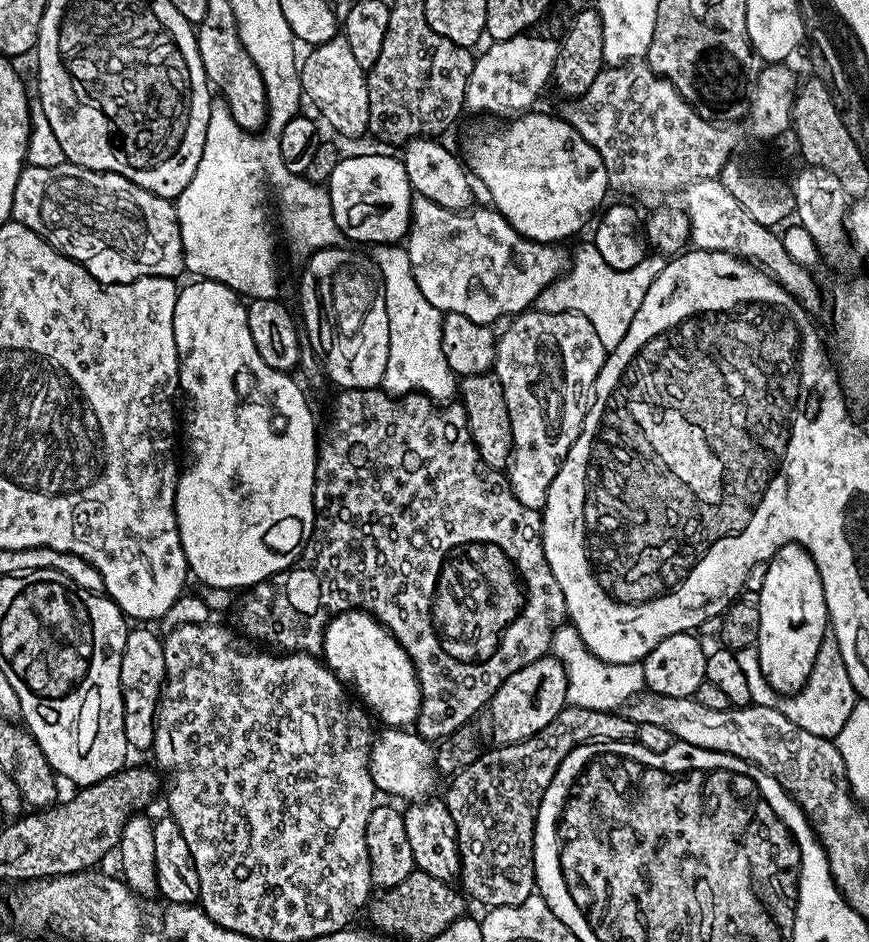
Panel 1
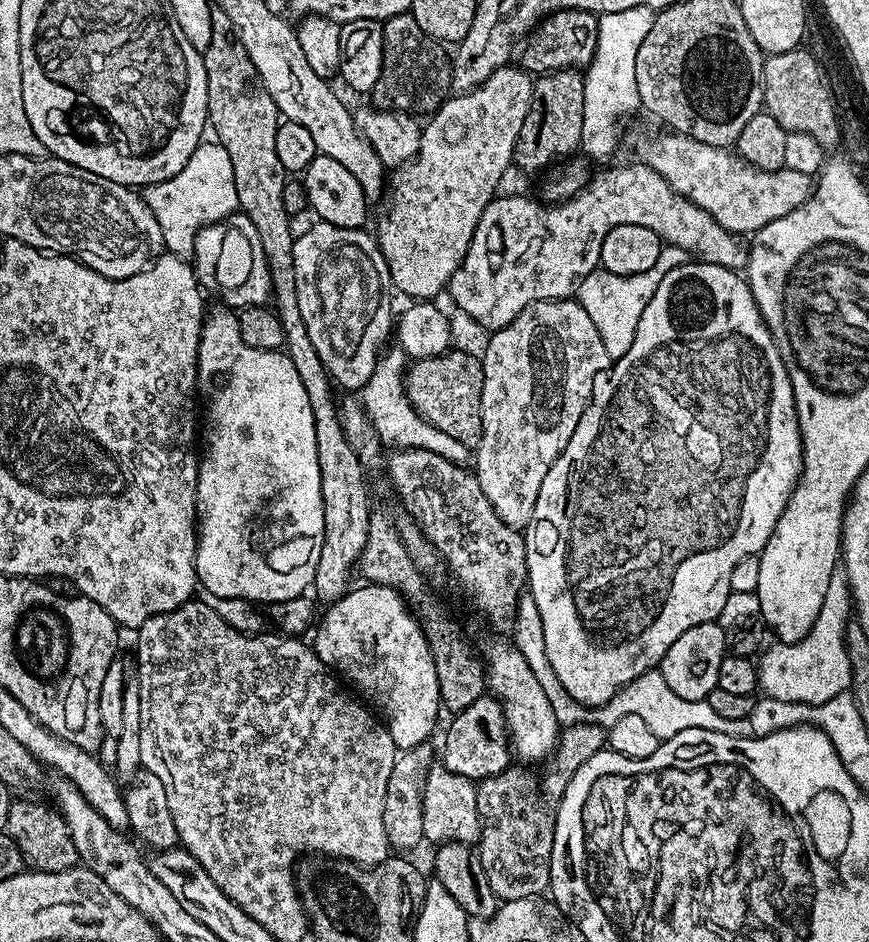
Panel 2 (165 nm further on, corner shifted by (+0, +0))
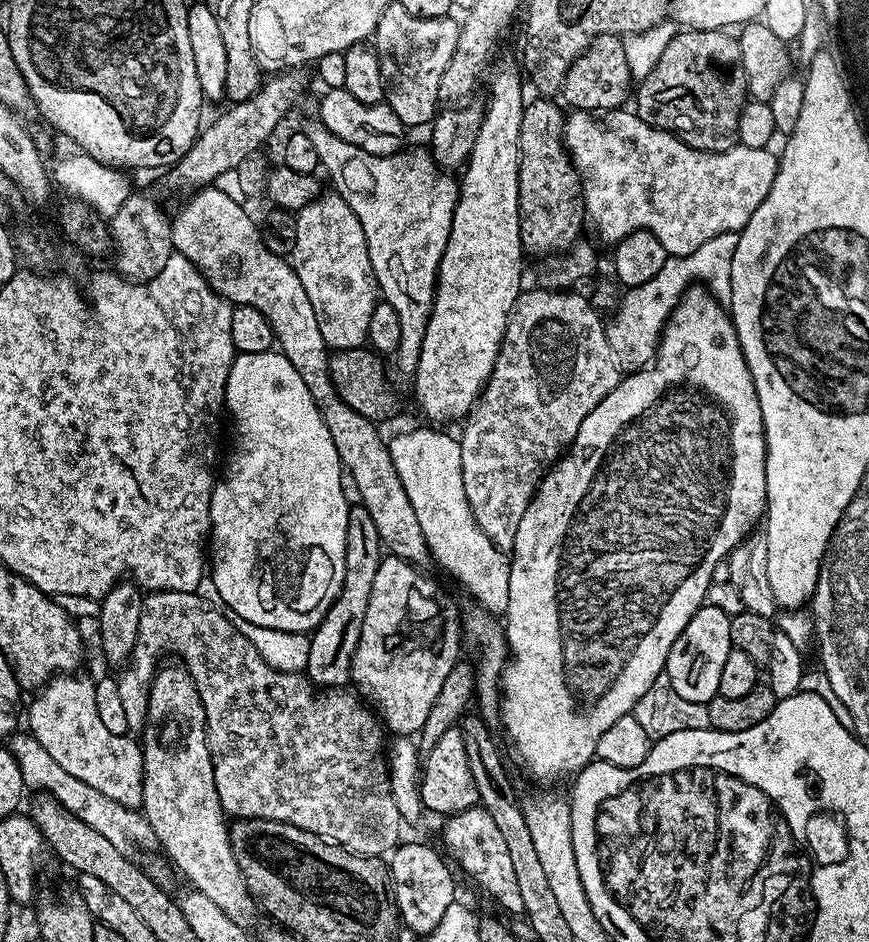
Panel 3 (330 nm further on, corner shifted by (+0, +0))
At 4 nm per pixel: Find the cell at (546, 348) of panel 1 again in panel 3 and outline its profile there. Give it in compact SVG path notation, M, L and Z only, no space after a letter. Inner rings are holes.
M576 290L539 291L521 291L520 297L516 299L516 305L513 306L508 319L504 340L498 350L498 358L494 362L494 370L484 383L484 390L477 398L472 411L463 421L464 433L459 433L458 436L462 450L462 482L466 490L466 498L470 502L470 510L478 526L486 534L486 538L490 538L490 542L494 542L494 546L505 554L511 553L514 538L518 534L518 522L522 522L522 514L526 514L526 506L530 506L532 496L540 487L540 481L544 479L548 469L564 455L566 449L571 445L582 422L586 422L586 414L590 414L590 410L594 410L594 406L598 406L598 402L602 402L602 398L606 398L606 394L610 394L610 390L614 390L614 386L618 386L622 379L620 364L614 358L614 350L610 350L605 321L603 319L600 321L601 313L593 307L591 299L587 295L579 296L579 291Z

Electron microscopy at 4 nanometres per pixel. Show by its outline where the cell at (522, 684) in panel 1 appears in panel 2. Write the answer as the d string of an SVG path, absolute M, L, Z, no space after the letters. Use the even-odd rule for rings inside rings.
M491 695L479 696L466 710L455 713L451 717L452 725L444 736L444 760L443 767L448 768L454 774L462 774L467 780L479 782L497 775L506 770L510 765L510 741L508 739L508 726L504 722L504 711L500 709L500 701Z

